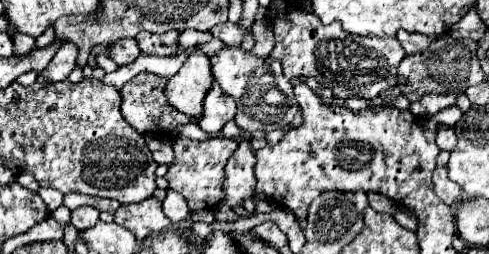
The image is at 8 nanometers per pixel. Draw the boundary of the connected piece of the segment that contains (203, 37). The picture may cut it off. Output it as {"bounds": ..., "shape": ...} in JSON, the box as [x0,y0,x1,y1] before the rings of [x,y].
{"bounds":[178,30,212,52],"shape":[[[188,30],[188,32],[180,34],[178,46],[180,46],[180,52],[182,52],[188,46],[202,46],[210,40],[212,40],[212,32],[192,32],[192,30]]]}

